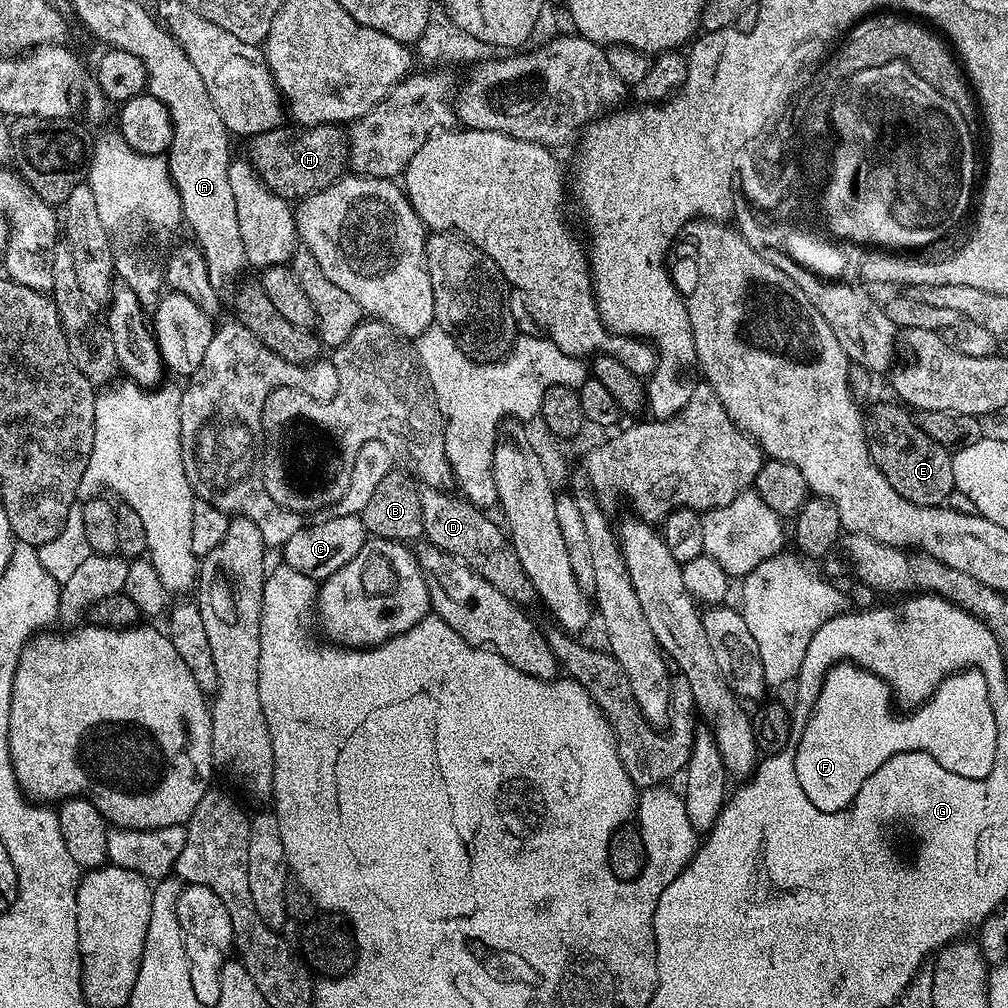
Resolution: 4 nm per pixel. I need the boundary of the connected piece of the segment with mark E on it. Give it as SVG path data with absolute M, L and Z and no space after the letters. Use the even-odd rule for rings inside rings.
M899 403L876 404L867 409L864 433L870 458L882 470L886 482L918 506L941 507L951 497L956 483L952 469L952 452L920 429L913 413ZM912 415L912 416L911 416Z

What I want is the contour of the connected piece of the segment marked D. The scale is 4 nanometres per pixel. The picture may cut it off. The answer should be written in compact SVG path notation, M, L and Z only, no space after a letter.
M420 488L423 539L454 559L461 560L470 571L486 578L486 582L490 582L490 586L498 589L507 600L513 600L521 606L536 604L536 591L530 578L526 578L526 570L522 570L522 562L518 562L518 554L507 531L499 523L496 525L485 509L476 507L463 495L452 494L451 491L438 488Z

